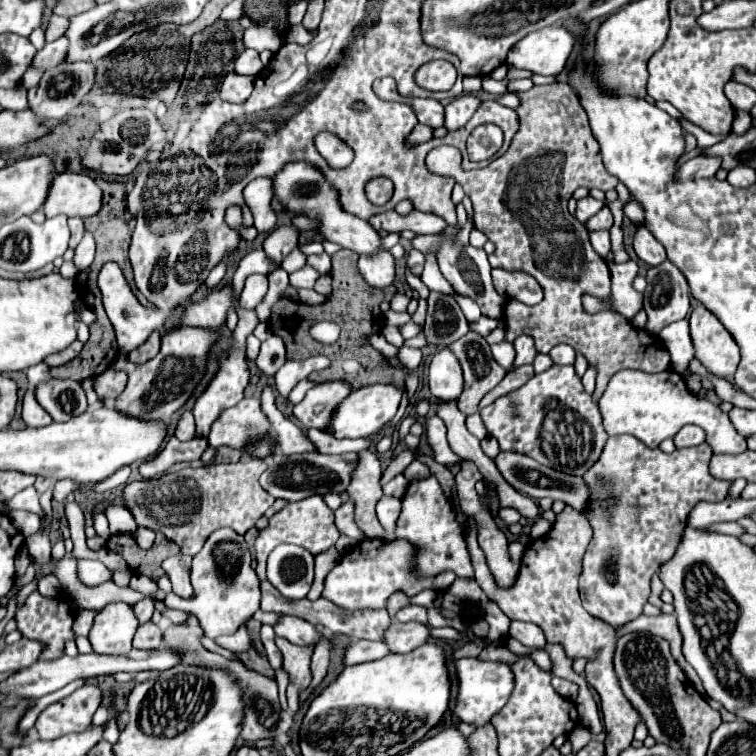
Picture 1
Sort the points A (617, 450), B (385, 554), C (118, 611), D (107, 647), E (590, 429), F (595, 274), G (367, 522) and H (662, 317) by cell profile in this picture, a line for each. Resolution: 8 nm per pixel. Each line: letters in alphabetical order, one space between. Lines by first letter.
A
B
C D
E
F
G
H

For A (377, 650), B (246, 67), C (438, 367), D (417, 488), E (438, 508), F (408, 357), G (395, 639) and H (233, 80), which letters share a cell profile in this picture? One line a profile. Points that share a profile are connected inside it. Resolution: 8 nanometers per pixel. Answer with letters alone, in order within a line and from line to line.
A
B
C
D E
F
G
H

